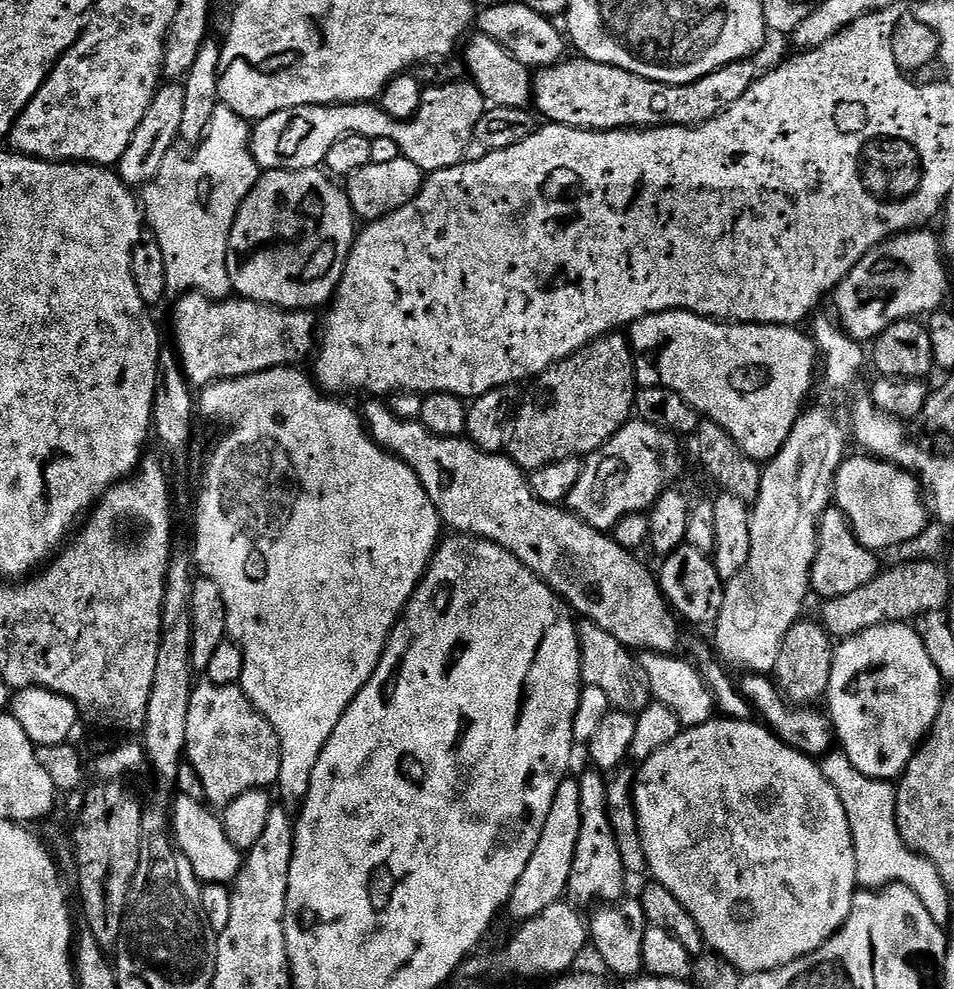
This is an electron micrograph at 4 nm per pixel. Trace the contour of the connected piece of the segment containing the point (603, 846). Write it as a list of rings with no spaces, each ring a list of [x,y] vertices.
[[[588,770],[585,776],[579,777],[579,781],[582,790],[582,830],[578,834],[578,850],[574,850],[574,866],[570,866],[570,882],[566,896],[576,906],[615,904],[625,895],[626,873],[618,850],[618,838],[614,838],[614,830],[610,826],[606,810],[608,781],[596,770]]]

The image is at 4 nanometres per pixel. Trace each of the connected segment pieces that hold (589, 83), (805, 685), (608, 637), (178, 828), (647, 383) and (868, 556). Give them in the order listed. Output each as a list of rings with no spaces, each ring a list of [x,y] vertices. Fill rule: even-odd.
[[[565,58],[559,64],[539,69],[532,78],[532,99],[537,113],[547,123],[565,124],[571,128],[590,128],[593,132],[613,132],[615,128],[665,128],[667,124],[677,124],[692,128],[695,124],[710,122],[722,110],[734,106],[746,90],[756,81],[758,69],[751,59],[738,64],[727,64],[689,84],[667,84],[642,78],[642,74],[630,74],[618,66],[594,62],[583,58]]]
[[[816,618],[797,620],[794,627],[784,635],[782,650],[778,650],[774,680],[789,705],[812,706],[817,703],[815,700],[823,701],[827,697],[833,651],[833,637],[829,636]]]
[[[581,619],[576,626],[580,647],[580,679],[585,685],[601,689],[609,699],[611,707],[618,712],[638,714],[653,703],[648,680],[639,666],[633,649],[627,648],[614,634],[602,630],[592,620]]]
[[[181,794],[177,795],[172,805],[171,835],[180,852],[186,854],[190,866],[194,866],[194,874],[201,882],[231,885],[240,873],[242,852],[234,846],[234,842],[230,842],[230,838],[226,838],[223,819],[211,811],[215,812],[201,802]]]
[[[658,312],[650,316],[644,316],[640,320],[635,320],[630,325],[630,343],[632,346],[632,356],[636,359],[636,383],[637,385],[649,388],[650,386],[663,386],[682,394],[690,406],[699,412],[705,420],[718,422],[722,430],[726,430],[754,458],[757,462],[767,462],[774,459],[780,452],[780,448],[790,438],[790,434],[796,425],[796,419],[805,411],[809,403],[808,395],[812,392],[812,383],[818,380],[818,353],[816,350],[816,341],[811,335],[800,333],[801,329],[796,326],[781,326],[779,324],[737,324],[735,322],[717,322],[707,319],[703,316],[695,316],[693,312]]]
[[[830,506],[820,515],[820,526],[816,542],[816,557],[812,563],[811,591],[820,595],[821,601],[833,600],[842,594],[866,586],[881,571],[882,564],[876,561],[877,553],[871,548],[862,546],[848,525],[844,513],[835,506]]]

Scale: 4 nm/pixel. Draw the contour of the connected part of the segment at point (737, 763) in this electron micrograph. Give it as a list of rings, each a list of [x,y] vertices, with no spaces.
[[[713,718],[697,728],[681,730],[674,742],[650,754],[650,758],[643,760],[636,768],[636,786],[632,790],[632,797],[636,803],[642,850],[646,850],[651,879],[666,886],[666,890],[670,890],[670,894],[674,894],[674,898],[678,898],[678,902],[690,910],[694,922],[698,922],[698,930],[702,930],[705,945],[711,951],[719,952],[720,957],[730,962],[740,973],[769,972],[794,962],[821,948],[846,922],[858,885],[850,822],[846,818],[842,798],[838,798],[838,790],[826,782],[823,767],[813,757],[805,756],[798,749],[781,742],[776,733],[763,723]]]

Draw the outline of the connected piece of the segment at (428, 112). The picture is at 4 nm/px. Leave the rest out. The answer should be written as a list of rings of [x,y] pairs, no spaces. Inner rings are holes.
[[[459,82],[455,84],[441,84],[439,86],[425,87],[422,94],[422,102],[418,110],[409,120],[395,120],[393,116],[384,112],[379,103],[367,104],[311,104],[310,106],[298,106],[278,110],[278,114],[270,114],[266,118],[255,121],[252,128],[252,156],[256,165],[264,172],[297,172],[298,170],[319,169],[323,165],[326,153],[330,146],[338,142],[338,138],[346,138],[350,134],[362,134],[366,138],[394,138],[398,142],[400,155],[414,162],[425,174],[431,174],[449,168],[455,164],[465,163],[469,155],[468,147],[473,147],[476,138],[478,118],[482,118],[486,107],[484,95],[476,89],[471,82]]]

